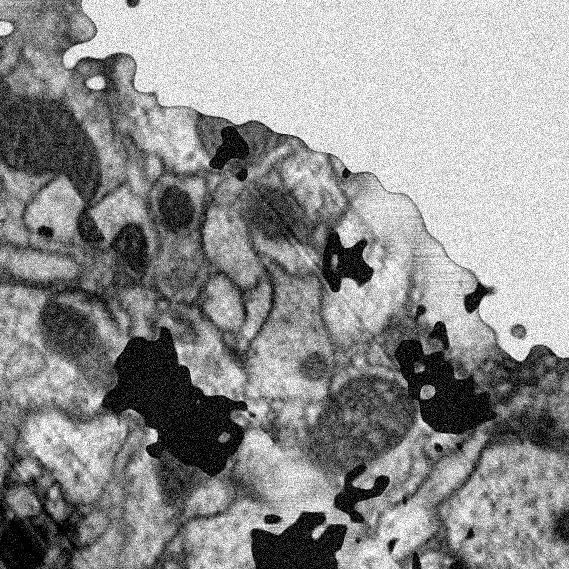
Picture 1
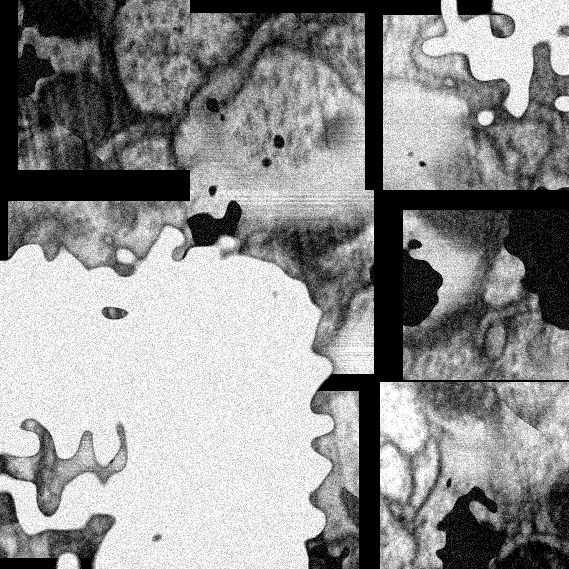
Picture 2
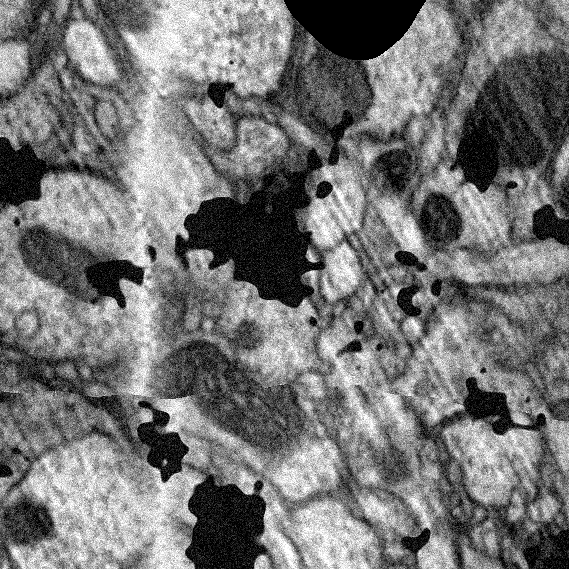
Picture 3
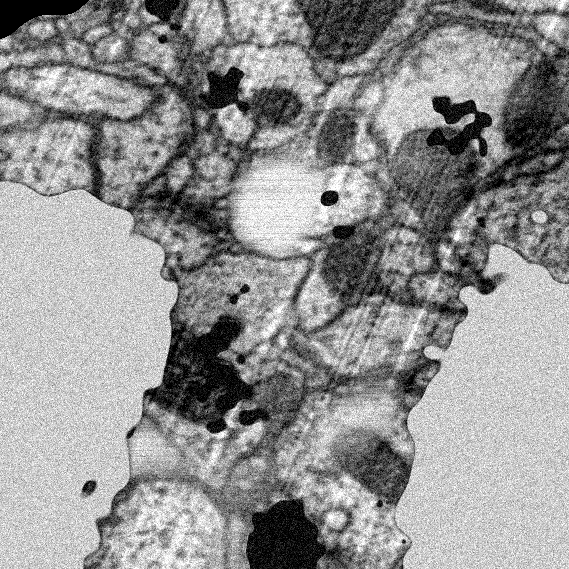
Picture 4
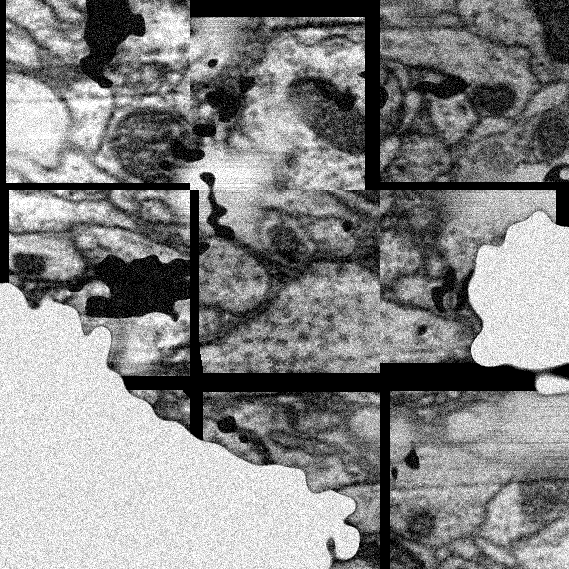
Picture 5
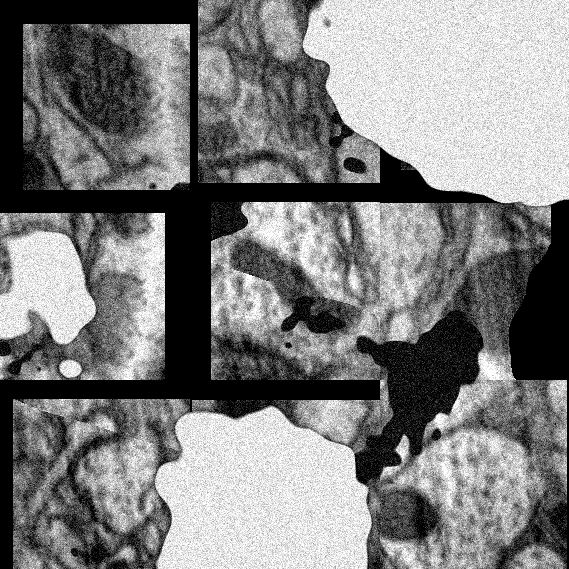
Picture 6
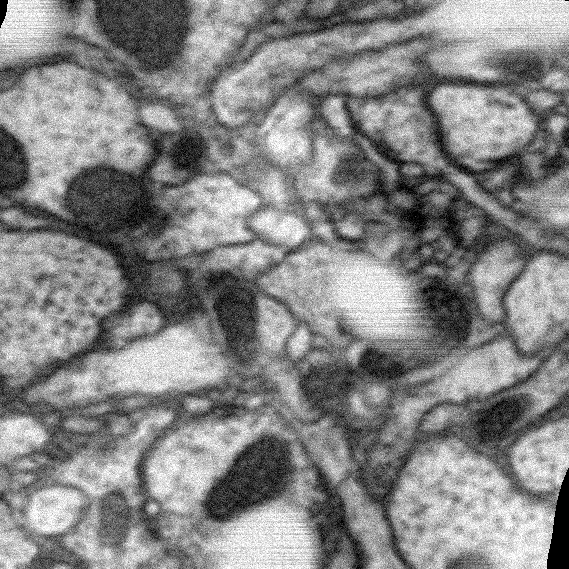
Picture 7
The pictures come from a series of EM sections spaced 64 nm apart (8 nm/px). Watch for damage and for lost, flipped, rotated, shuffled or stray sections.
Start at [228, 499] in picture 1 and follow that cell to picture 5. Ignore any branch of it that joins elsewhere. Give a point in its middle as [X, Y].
[14, 45]

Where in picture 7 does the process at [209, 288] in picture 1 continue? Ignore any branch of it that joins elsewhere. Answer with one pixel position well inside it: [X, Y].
[290, 230]

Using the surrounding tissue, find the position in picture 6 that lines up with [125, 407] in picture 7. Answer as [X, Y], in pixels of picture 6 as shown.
[322, 135]

